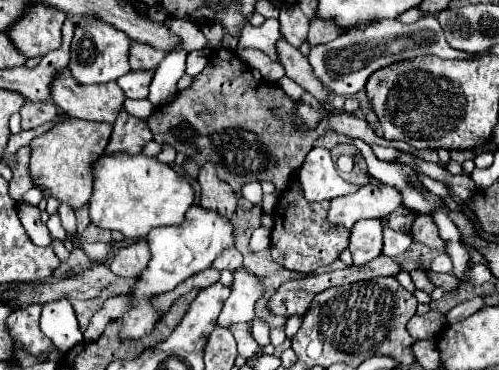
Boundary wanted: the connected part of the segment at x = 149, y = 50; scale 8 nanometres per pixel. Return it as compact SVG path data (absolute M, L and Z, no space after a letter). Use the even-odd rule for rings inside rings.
M131 43L131 47L129 47L129 65L131 65L133 71L137 71L137 69L157 69L157 65L161 63L163 57L165 57L165 53L161 53L159 49L155 49L151 45Z

